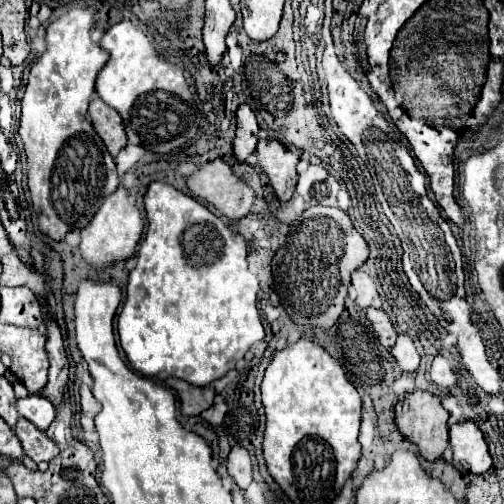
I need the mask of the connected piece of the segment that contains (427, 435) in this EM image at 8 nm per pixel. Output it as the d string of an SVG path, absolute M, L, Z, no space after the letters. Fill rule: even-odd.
M420 390L408 392L396 404L396 424L398 424L398 430L420 448L420 454L426 460L440 458L448 446L448 412L444 410L440 398L430 392L420 392Z

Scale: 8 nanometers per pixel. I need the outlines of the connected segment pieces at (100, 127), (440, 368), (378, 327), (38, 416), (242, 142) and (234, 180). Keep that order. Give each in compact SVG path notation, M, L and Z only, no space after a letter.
M98 96L90 102L88 114L90 114L94 130L104 140L108 152L112 156L116 156L120 152L120 148L126 146L126 132L124 132L124 124L120 120L120 114L114 108L108 108L104 104L104 100L100 100Z
M438 354L432 362L432 370L430 370L430 378L434 384L442 386L442 388L450 388L456 384L456 372L450 364L450 360L442 354Z
M368 308L366 314L368 314L368 320L372 322L372 328L374 328L380 344L384 348L392 348L392 344L396 342L396 330L394 330L388 314L380 308Z
M28 396L22 400L16 400L16 408L18 408L20 416L28 418L40 430L48 430L48 426L52 424L52 420L56 416L54 406L46 398L40 398L40 396Z
M242 104L236 112L238 128L236 128L236 138L234 138L234 156L238 162L244 162L256 148L258 142L258 122L256 114L248 104Z
M212 160L202 164L190 178L188 188L196 198L210 202L220 214L230 220L242 220L252 214L256 200L254 190L238 178L224 160Z

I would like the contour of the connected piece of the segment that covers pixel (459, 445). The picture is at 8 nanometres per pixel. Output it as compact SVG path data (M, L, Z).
M472 420L456 422L450 426L450 444L454 450L454 466L460 472L484 474L492 466L486 440Z

